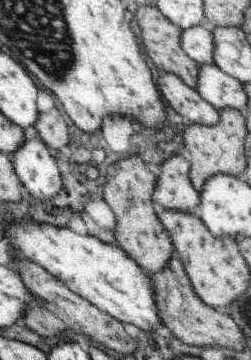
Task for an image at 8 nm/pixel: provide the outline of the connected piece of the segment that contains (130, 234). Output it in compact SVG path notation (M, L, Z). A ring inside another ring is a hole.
M130 155L107 168L105 186L102 187L103 200L115 215L113 226L115 245L123 249L146 273L161 270L169 260L170 254L174 253L167 231L156 215L157 207L152 200L155 182L156 176L145 168L143 160L137 155Z

